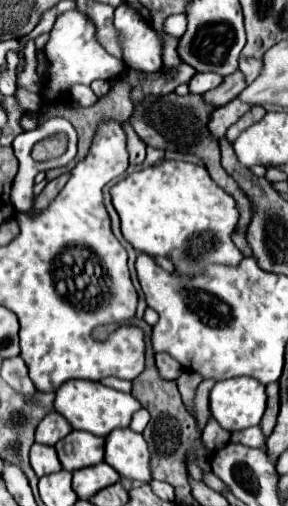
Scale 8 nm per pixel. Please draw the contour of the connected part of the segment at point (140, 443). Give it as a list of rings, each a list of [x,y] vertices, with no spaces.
[[[130,428],[112,430],[112,434],[108,434],[104,462],[108,462],[124,478],[152,482],[148,444],[142,434],[136,434]]]

